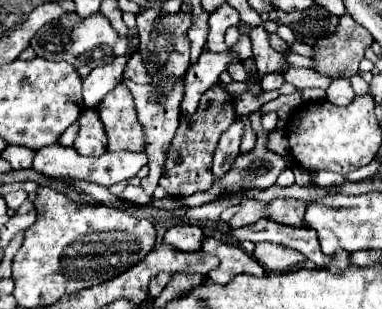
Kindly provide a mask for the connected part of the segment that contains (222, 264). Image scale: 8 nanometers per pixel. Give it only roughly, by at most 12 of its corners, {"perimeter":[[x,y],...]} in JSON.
{"perimeter":[[207,238],[201,254],[219,258],[207,276],[227,284],[235,274],[263,276],[263,266],[239,246]]}

